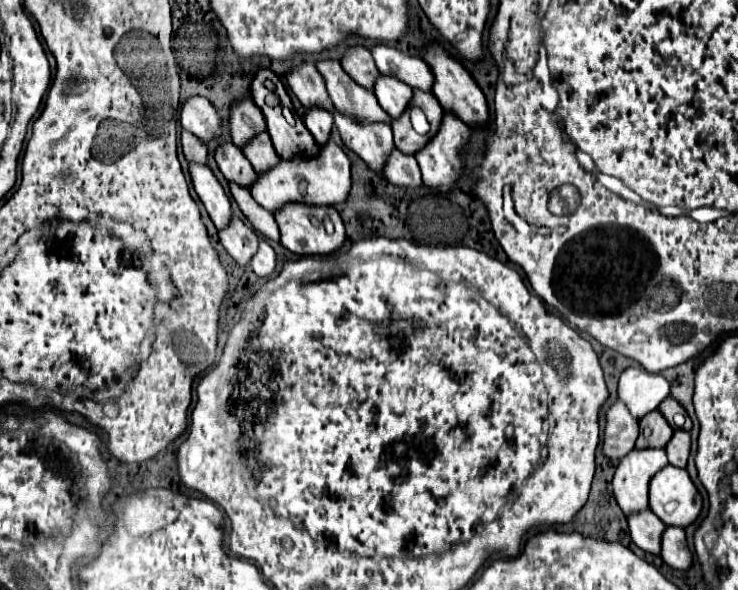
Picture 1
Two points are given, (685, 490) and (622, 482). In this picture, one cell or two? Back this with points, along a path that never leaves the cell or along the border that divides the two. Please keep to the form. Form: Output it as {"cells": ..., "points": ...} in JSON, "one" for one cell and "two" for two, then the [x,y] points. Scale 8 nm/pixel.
{"cells":"two","points":[[650,510],[650,482],[654,479],[654,476],[659,471],[661,471],[661,469],[664,469],[665,467],[667,467],[667,465],[670,464]]}

